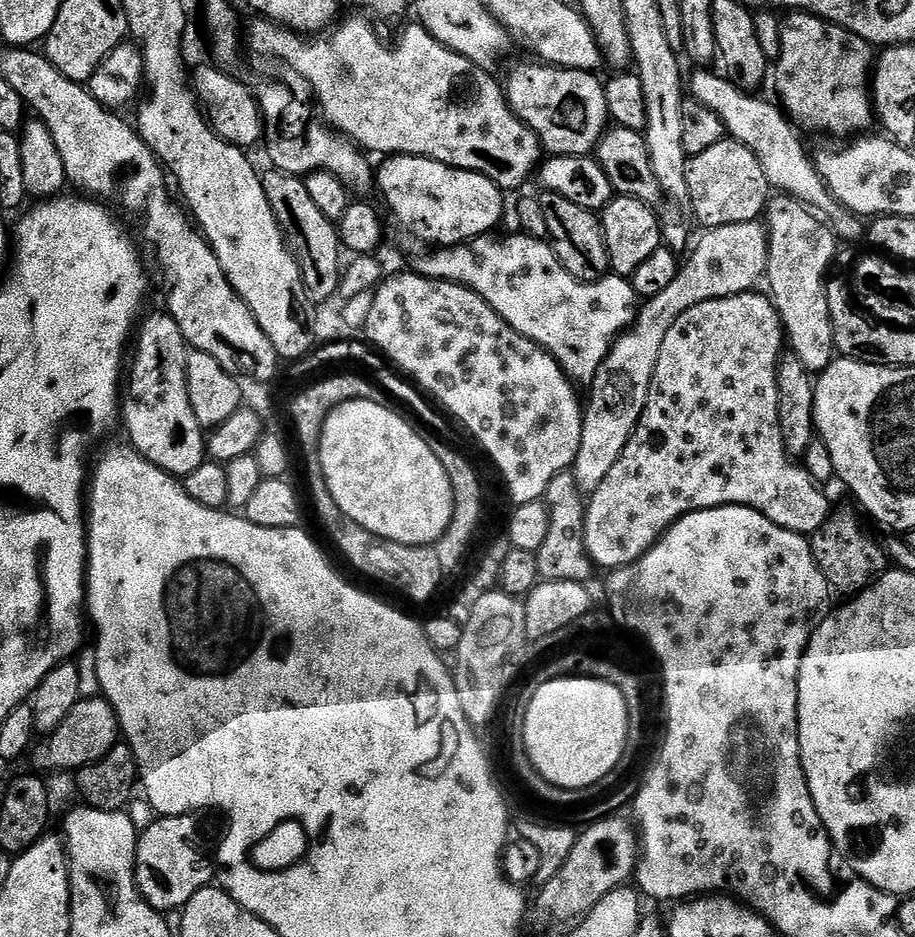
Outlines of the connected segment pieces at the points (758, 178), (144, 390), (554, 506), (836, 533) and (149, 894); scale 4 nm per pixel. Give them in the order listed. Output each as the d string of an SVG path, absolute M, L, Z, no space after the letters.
M731 138L714 142L710 150L702 150L702 154L691 157L686 182L691 215L704 230L759 221L768 207L770 185L766 174L762 174L762 166L758 166L758 158L754 158L742 142Z
M161 314L145 326L144 332L135 333L134 344L135 348L137 344L137 348L136 361L132 364L132 389L129 392L127 389L122 396L122 424L128 427L131 447L171 476L183 478L194 474L194 470L206 462L208 442L206 429L198 422L198 414L194 414L194 406L190 404L190 390L184 369L190 349L184 343L182 330L173 316Z
M572 471L559 472L557 476L550 478L550 486L546 486L542 499L550 514L550 531L546 534L546 542L542 542L542 546L534 554L540 580L588 582L592 572L594 573L594 565L588 556L584 541L586 496L580 491Z
M833 511L823 526L817 532L811 533L810 543L816 565L833 593L863 592L890 564L882 544L864 529L863 522L852 512Z
M195 815L161 816L153 820L149 828L139 833L136 841L136 881L146 902L161 914L172 914L183 909L184 905L198 894L198 890L209 887L217 875L218 868L213 857L208 856L208 848L200 841L200 832L196 829Z

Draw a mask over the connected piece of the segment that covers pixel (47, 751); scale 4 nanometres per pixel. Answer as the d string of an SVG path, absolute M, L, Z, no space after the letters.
M81 698L74 706L74 710L66 714L66 718L62 720L62 726L58 726L47 738L41 739L35 745L31 756L33 755L33 762L40 768L79 770L88 764L98 762L98 758L106 755L121 736L120 719L116 716L111 702L103 698L97 698L97 700Z

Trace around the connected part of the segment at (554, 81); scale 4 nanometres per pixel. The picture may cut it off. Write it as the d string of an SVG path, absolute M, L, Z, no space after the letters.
M543 63L516 64L508 72L506 95L512 112L527 128L534 130L540 140L541 149L553 156L586 156L595 153L610 124L608 107L606 106L605 81L599 80L596 72L583 72L573 68L545 66Z

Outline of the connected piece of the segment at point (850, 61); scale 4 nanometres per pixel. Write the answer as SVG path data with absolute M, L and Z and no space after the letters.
M799 10L789 11L784 16L780 29L782 50L779 58L774 61L774 80L776 76L776 92L781 100L779 103L788 119L805 133L829 132L832 138L848 138L853 134L867 133L871 129L868 127L874 124L870 91L870 77L874 72L873 45L850 30L823 20L821 16Z

